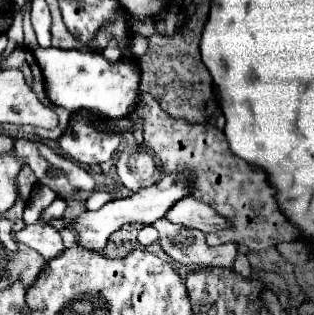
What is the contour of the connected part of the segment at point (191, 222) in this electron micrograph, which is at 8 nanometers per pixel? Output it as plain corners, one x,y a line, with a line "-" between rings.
187,197
187,199
181,199
179,203
175,203
169,209
167,219
173,223
183,223
187,227
199,229
203,233
213,233
213,231
231,227
229,219
225,219
223,215
217,215
217,211
213,211
213,207
201,203
193,197

